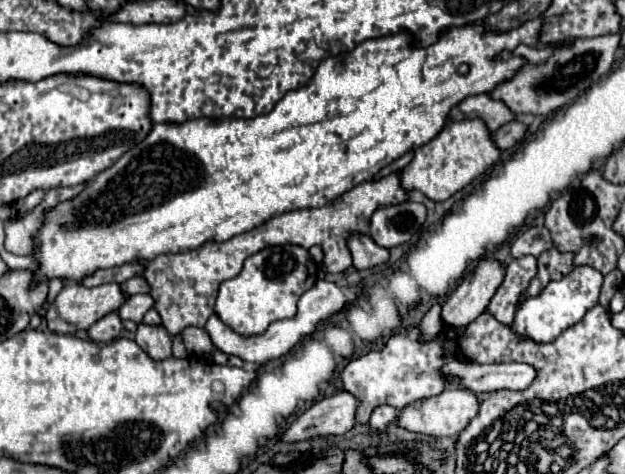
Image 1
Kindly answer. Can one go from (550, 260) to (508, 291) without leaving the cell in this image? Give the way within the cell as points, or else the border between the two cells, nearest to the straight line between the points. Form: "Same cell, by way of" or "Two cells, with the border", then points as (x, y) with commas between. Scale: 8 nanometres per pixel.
Two cells, with the border (521, 299), (521, 294), (528, 289), (530, 282), (538, 273), (537, 257)

